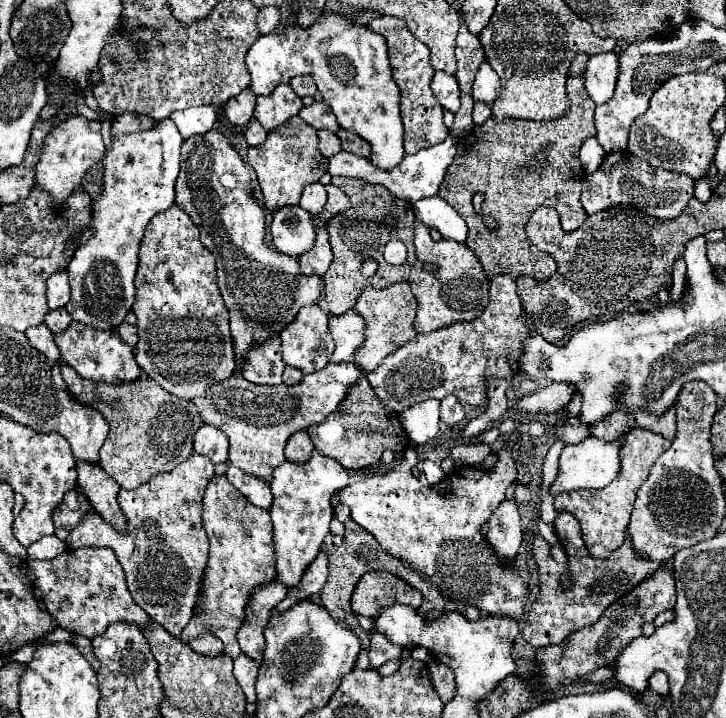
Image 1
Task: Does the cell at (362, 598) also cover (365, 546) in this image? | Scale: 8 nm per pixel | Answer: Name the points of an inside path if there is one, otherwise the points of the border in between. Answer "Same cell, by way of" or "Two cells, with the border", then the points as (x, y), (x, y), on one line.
Two cells, with the border (355, 613), (351, 607), (351, 597), (356, 589), (356, 584), (360, 582), (364, 574), (379, 571), (393, 574), (418, 591)

